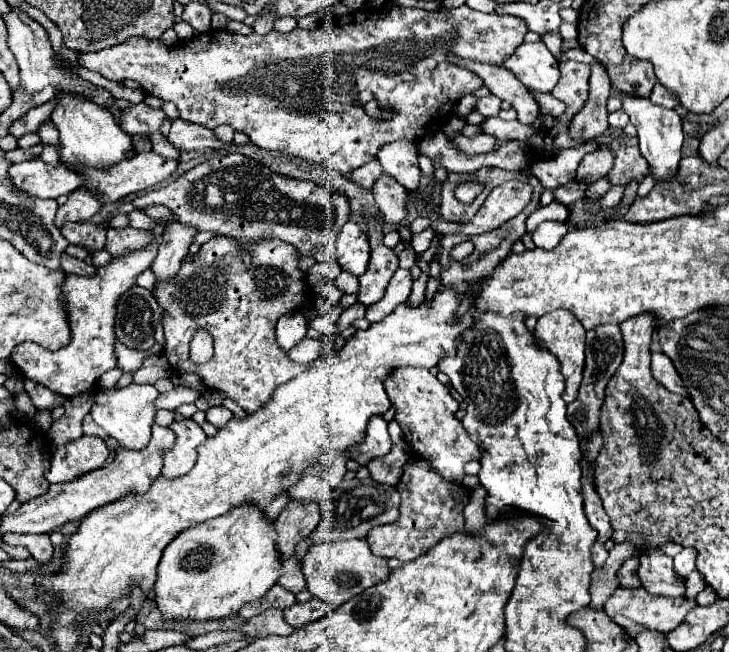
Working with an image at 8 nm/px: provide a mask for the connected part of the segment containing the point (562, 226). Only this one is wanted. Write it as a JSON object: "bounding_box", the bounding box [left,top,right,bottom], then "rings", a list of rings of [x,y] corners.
{"bounding_box":[532,221,570,249],"rings":[[[544,221],[532,233],[532,241],[536,247],[552,249],[552,247],[556,247],[556,243],[560,243],[560,239],[564,237],[564,233],[568,229],[570,229],[570,225],[566,221]]]}

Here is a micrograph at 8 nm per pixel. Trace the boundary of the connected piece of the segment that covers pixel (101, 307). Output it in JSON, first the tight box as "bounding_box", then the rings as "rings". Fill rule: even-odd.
{"bounding_box":[10,217,174,397],"rings":[[[174,217],[158,219],[154,227],[148,229],[148,233],[152,235],[150,243],[146,243],[140,249],[126,251],[120,257],[112,257],[112,261],[106,267],[98,267],[94,275],[90,277],[66,275],[64,301],[66,301],[66,309],[70,317],[72,341],[64,349],[58,349],[58,351],[44,349],[38,343],[20,343],[18,347],[14,347],[10,361],[18,367],[18,371],[24,377],[48,387],[50,391],[62,397],[72,397],[72,395],[92,391],[98,387],[98,379],[102,377],[102,373],[116,367],[116,353],[114,353],[116,303],[126,291],[134,287],[136,277],[144,269],[148,269],[152,261],[156,259],[158,247],[162,245],[162,235],[170,221],[174,221]]]}

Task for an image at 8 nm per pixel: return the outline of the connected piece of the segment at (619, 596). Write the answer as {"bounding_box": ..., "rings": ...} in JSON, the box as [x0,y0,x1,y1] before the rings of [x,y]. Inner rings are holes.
{"bounding_box":[604,587,698,633],"rings":[[[618,587],[614,595],[606,601],[604,611],[614,615],[624,615],[626,619],[644,625],[652,631],[670,633],[674,631],[688,611],[692,611],[698,603],[688,597],[660,597],[650,595],[642,587],[638,589],[624,589]]]}

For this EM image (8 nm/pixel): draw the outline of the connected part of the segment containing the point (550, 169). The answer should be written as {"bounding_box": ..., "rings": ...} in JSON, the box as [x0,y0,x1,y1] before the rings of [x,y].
{"bounding_box":[530,141,600,189],"rings":[[[588,141],[574,149],[560,149],[552,155],[552,159],[532,163],[530,171],[542,181],[544,189],[562,187],[576,177],[576,167],[582,161],[582,157],[598,147],[600,147],[600,141]]]}

